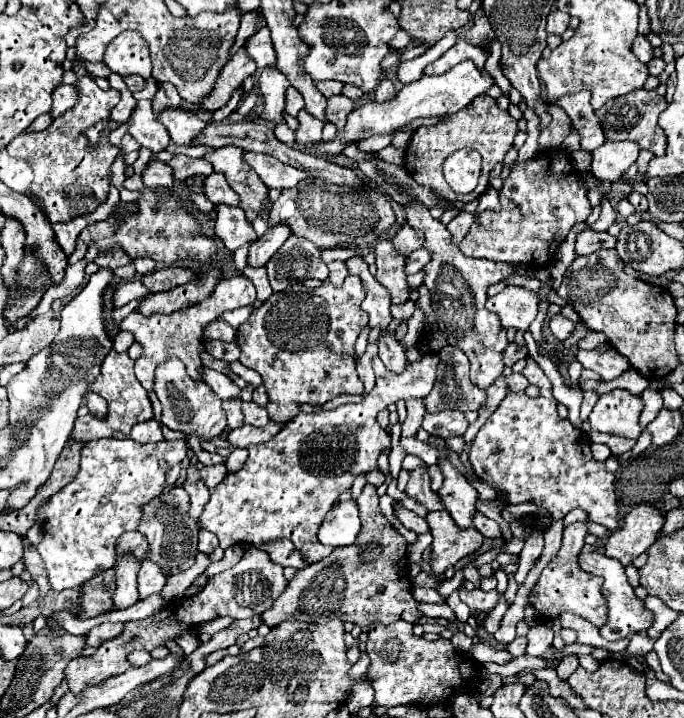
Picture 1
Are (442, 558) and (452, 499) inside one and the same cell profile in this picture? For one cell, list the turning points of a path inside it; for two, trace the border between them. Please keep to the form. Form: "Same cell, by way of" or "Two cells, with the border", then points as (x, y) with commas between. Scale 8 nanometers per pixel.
Two cells, with the border (444, 508), (447, 511), (449, 511), (451, 517), (453, 518), (453, 521), (461, 529), (468, 529), (469, 527), (473, 526)

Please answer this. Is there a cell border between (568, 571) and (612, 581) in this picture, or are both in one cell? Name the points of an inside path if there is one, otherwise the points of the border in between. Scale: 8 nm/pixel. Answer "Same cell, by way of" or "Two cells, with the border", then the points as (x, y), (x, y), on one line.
Two cells, with the border (582, 552), (578, 556), (578, 566), (585, 573), (596, 575), (603, 580), (602, 594), (605, 596), (606, 606), (608, 607), (608, 620), (599, 628)

